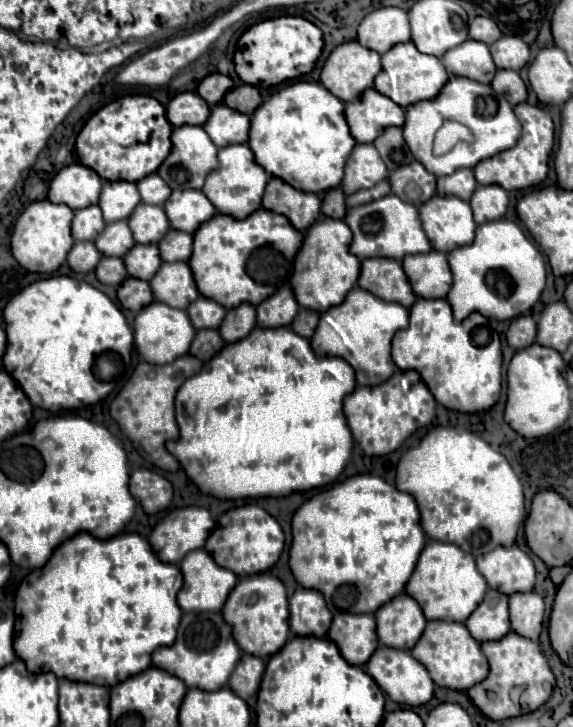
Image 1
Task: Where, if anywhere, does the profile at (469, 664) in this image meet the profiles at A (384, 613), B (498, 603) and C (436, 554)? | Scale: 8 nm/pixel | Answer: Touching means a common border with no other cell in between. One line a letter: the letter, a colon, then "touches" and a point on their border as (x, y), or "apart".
A: touches (420, 636)
B: touches (470, 633)
C: touches (446, 620)

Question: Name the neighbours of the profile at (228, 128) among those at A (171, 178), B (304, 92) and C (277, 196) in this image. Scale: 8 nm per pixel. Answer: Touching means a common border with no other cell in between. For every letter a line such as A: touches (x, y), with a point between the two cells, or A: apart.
A: touches (209, 137)
B: touches (249, 128)
C: apart

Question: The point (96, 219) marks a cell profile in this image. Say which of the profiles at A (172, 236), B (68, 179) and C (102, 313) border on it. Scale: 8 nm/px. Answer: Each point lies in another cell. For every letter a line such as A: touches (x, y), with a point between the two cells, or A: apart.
A: apart
B: touches (86, 206)
C: apart

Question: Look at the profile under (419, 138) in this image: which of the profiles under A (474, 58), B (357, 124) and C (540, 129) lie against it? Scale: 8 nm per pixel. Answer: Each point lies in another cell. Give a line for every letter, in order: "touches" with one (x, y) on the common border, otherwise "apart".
A: touches (469, 79)
B: touches (405, 117)
C: touches (494, 154)

